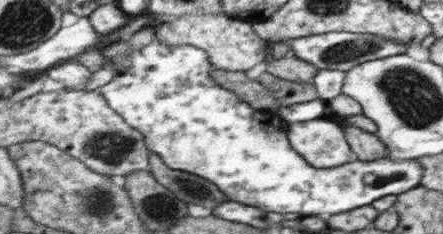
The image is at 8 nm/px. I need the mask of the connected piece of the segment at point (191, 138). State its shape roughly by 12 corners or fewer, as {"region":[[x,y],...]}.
{"region":[[158,41],[97,92],[168,168],[317,216],[420,184],[415,159],[317,170]]}

